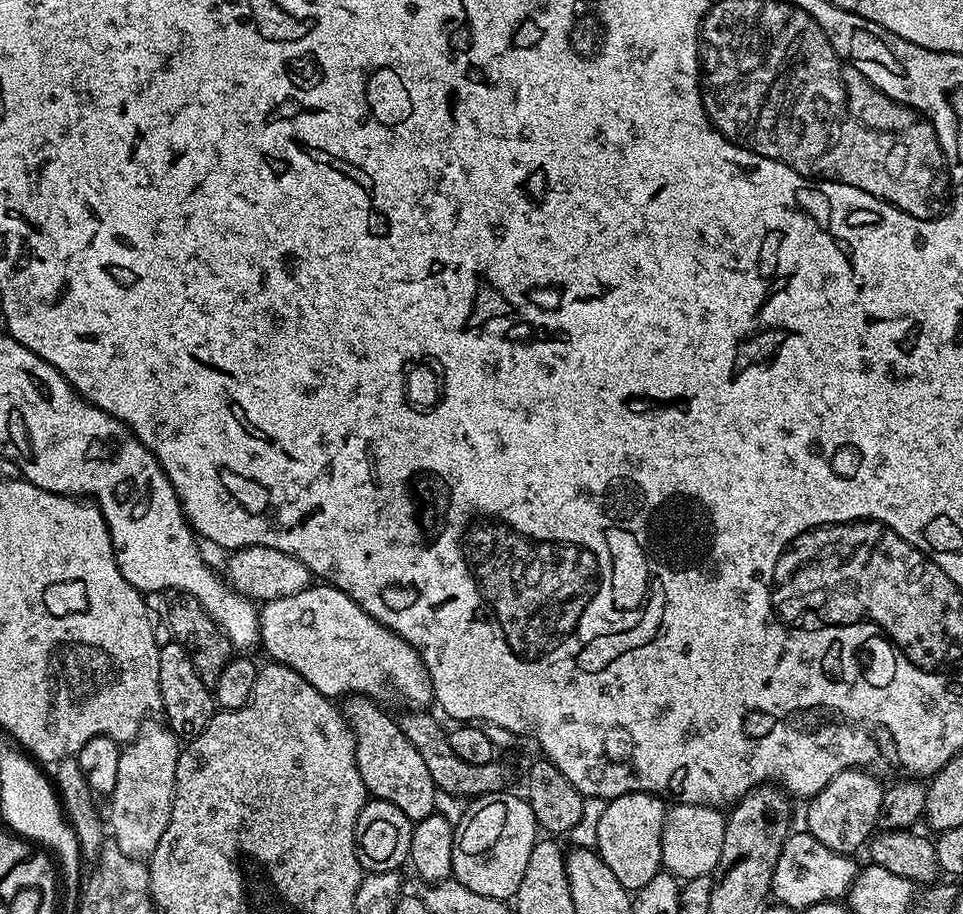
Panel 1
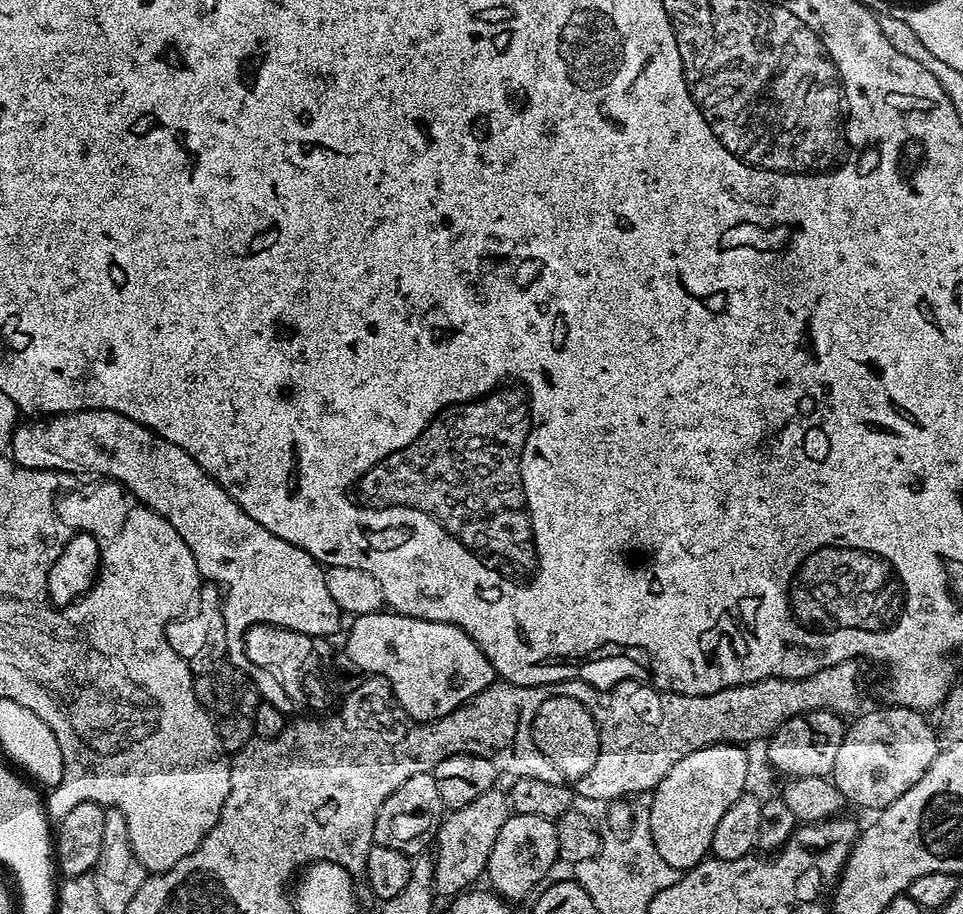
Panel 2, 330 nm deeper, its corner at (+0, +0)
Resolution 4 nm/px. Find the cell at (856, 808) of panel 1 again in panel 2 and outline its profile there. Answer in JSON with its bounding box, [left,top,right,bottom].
[830,707,942,810]

